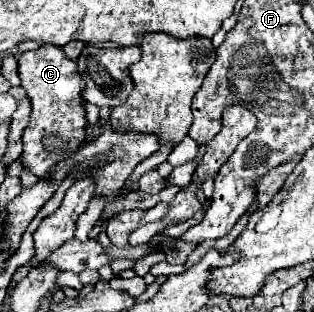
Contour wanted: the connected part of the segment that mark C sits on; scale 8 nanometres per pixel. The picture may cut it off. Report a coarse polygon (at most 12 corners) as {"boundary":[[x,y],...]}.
{"boundary":[[61,46],[17,58],[31,100],[23,166],[43,178],[85,138],[83,78]]}

